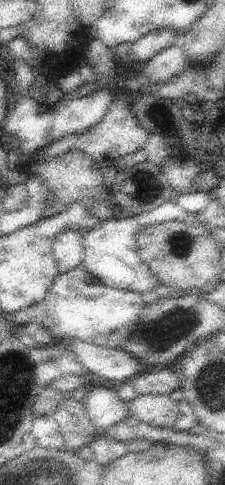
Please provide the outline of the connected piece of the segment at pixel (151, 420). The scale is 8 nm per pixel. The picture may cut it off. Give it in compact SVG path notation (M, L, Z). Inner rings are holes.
M138 395L128 407L138 420L165 429L179 417L179 403L170 395Z

